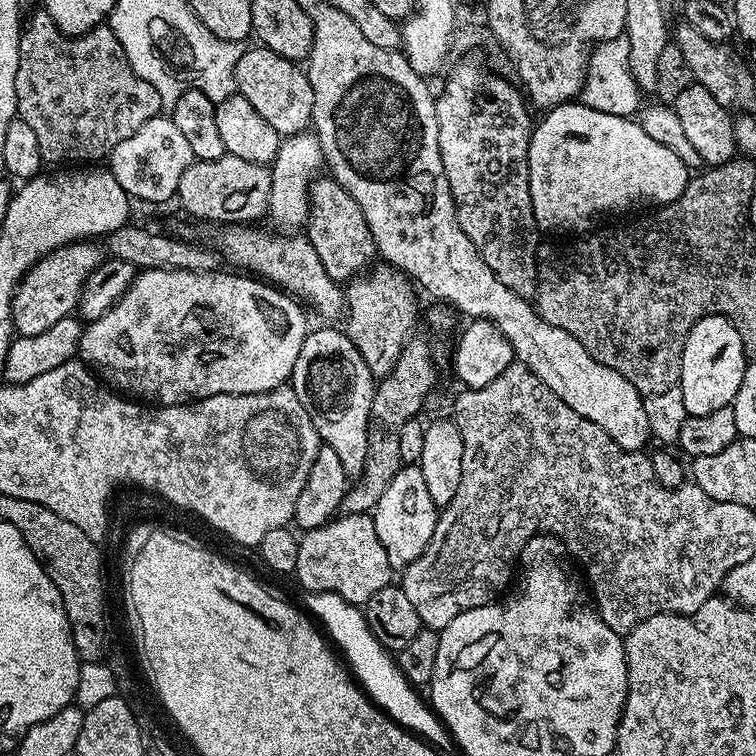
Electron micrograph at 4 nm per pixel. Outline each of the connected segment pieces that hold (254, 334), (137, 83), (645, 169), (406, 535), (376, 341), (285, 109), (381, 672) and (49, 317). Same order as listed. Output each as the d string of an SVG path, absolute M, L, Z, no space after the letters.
M153 268L137 271L122 299L106 314L102 314L102 318L91 321L85 327L80 339L79 359L89 366L97 364L101 372L99 375L109 385L156 406L187 404L193 400L205 400L218 394L258 394L285 387L291 381L294 362L298 362L298 350L302 350L302 342L308 337L310 331L310 323L308 324L303 310L299 308L301 305L291 295L281 291L279 287L273 286L255 275L236 274L240 276L231 276L230 273L224 271L191 272L190 270L154 270Z
M43 10L27 17L20 33L18 78L14 78L16 115L34 130L38 137L41 161L52 166L84 166L88 160L103 161L125 138L146 126L150 118L161 115L161 89L150 86L130 66L122 42L114 38L114 30L107 26L92 28L80 36L65 36L54 18Z
M569 102L566 104L557 104L555 108L545 111L543 113L544 121L537 123L532 129L532 141L530 142L530 150L528 151L528 177L530 178L530 202L532 203L532 209L534 210L534 216L536 218L537 229L545 230L549 228L552 232L576 232L572 234L580 234L589 227L588 219L591 218L592 212L596 216L600 216L603 212L608 212L611 208L624 208L627 204L632 204L635 200L649 200L652 206L659 206L661 204L669 204L674 202L674 198L678 198L682 194L682 190L688 185L690 179L690 169L682 162L682 158L678 158L678 154L674 154L674 150L666 150L666 146L661 146L659 142L654 142L654 138L650 138L650 134L646 134L646 130L642 130L642 126L635 120L626 116L615 116L614 114L602 114L602 110L594 110L590 106L586 106L583 102Z
M402 466L398 474L394 474L390 486L386 486L386 494L378 498L378 506L371 513L374 530L378 530L378 539L386 549L386 558L390 558L390 566L394 570L402 570L418 558L430 542L434 534L438 509L434 498L426 491L426 481L422 479L419 466Z
M383 262L369 267L366 274L357 276L347 285L346 331L350 342L358 346L358 354L362 354L366 366L370 366L372 376L383 378L392 373L401 348L408 343L408 327L416 320L415 291L417 289L409 277Z
M263 46L255 47L245 47L242 58L238 58L236 92L244 96L246 102L250 102L250 106L254 106L254 110L258 110L258 114L262 114L262 118L266 118L266 122L270 122L270 126L274 126L282 138L309 131L314 114L314 90L308 81L307 71L297 61L282 58L282 54L274 54L274 50Z
M309 592L304 599L307 606L305 609L319 622L329 639L342 648L340 652L347 662L349 671L368 693L369 699L381 711L387 712L401 728L406 728L413 735L424 739L437 751L453 751L454 741L448 729L440 722L429 703L420 700L417 694L419 691L402 674L391 652L373 636L363 611L341 595L329 592Z
M99 243L64 244L58 250L42 257L20 279L12 299L12 326L19 335L42 334L42 330L50 330L54 322L62 322L62 318L77 311L86 278L102 263L102 248L96 244Z

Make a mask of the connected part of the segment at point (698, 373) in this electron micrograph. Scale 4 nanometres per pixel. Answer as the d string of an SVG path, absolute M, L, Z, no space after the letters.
M707 316L698 321L690 330L682 350L682 374L678 387L687 415L711 414L714 410L729 407L734 394L738 394L738 386L742 386L745 363L742 338L725 316Z

